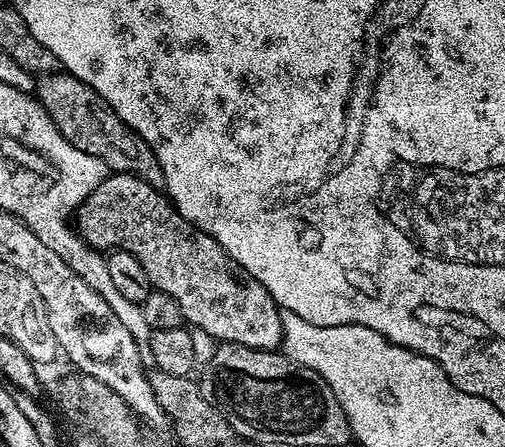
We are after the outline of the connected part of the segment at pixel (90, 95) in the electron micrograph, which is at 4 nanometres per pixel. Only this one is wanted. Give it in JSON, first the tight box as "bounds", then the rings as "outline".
{"bounds":[35,72,165,188],"outline":[[[68,72],[42,74],[35,82],[35,98],[40,102],[47,116],[54,122],[55,128],[67,141],[102,162],[106,171],[119,174],[133,174],[147,184],[161,188],[165,185],[163,168],[155,152],[130,126],[95,92],[95,88],[85,85]]]}

